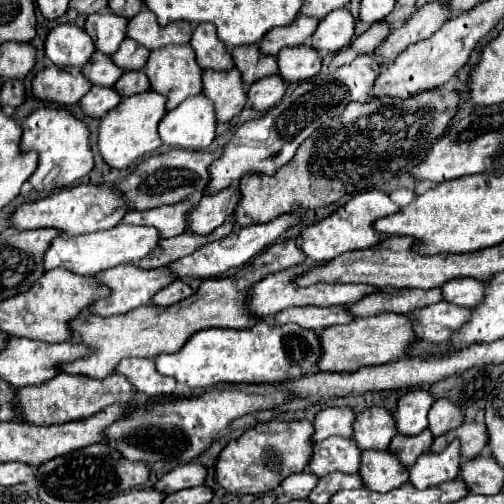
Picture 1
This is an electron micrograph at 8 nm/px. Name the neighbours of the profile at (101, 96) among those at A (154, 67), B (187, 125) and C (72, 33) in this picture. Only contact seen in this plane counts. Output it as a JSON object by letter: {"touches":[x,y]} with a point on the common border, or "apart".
{"A":"apart","B":"apart","C":"apart"}

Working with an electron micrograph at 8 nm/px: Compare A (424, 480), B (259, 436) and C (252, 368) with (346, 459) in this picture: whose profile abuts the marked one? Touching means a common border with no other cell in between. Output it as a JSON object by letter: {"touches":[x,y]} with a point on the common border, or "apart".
{"A":"apart","B":{"touches":[310,457]},"C":"apart"}

